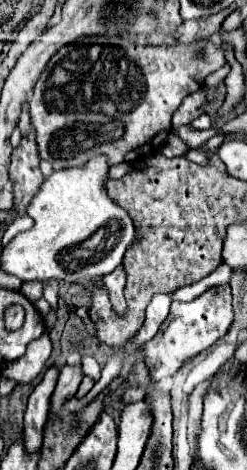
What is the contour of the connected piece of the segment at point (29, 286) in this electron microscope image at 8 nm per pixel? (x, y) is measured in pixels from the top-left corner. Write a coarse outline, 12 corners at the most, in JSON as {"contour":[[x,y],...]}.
{"contour":[[23,282],[21,292],[37,302],[43,298],[41,282]]}

